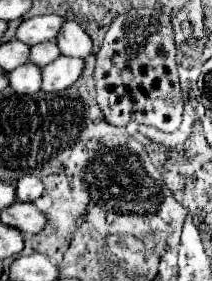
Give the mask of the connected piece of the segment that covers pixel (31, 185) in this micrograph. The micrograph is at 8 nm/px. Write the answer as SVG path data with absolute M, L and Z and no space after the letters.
M23 176L19 182L17 182L17 202L35 202L37 198L43 196L43 182L35 176Z

